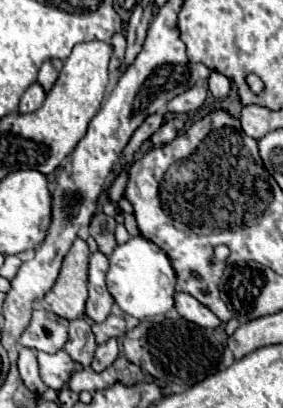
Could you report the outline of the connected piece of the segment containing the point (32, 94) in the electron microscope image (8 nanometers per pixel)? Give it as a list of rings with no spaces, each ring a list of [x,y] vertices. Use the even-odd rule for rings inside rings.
[[[31,84],[31,86],[25,90],[23,98],[21,98],[19,112],[21,112],[21,114],[33,112],[33,110],[37,110],[37,108],[43,104],[43,100],[45,100],[45,92],[43,92],[41,84]]]

